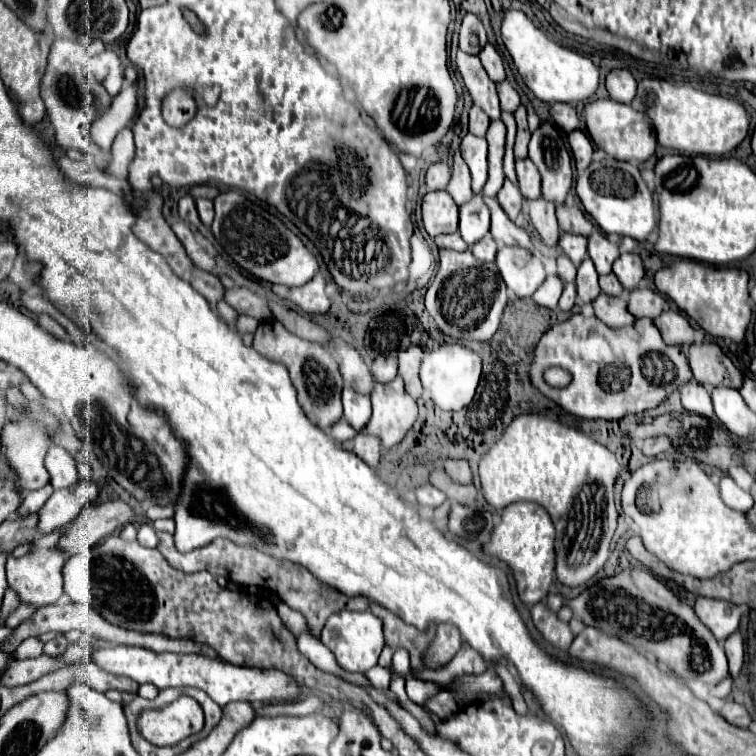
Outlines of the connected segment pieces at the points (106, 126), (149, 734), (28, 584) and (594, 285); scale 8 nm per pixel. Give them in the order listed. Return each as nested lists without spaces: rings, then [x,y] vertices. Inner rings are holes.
[[[131,85],[125,87],[117,97],[113,97],[109,111],[105,111],[101,119],[93,121],[93,127],[89,129],[91,139],[97,141],[101,149],[111,149],[115,135],[123,127],[129,127],[133,123],[135,111],[137,111],[137,89],[135,85]]]
[[[181,696],[165,709],[143,711],[139,717],[139,733],[153,745],[177,745],[181,739],[199,733],[204,722],[200,704],[194,698]]]
[[[55,531],[43,537],[37,537],[33,541],[33,551],[21,559],[15,559],[13,555],[7,557],[7,573],[9,573],[9,587],[19,595],[21,603],[29,603],[33,607],[53,605],[63,595],[63,575],[61,569],[65,565],[67,555],[57,549],[59,537],[63,531]]]
[[[589,257],[577,269],[577,281],[575,283],[577,283],[577,297],[583,303],[591,303],[601,293],[599,283],[597,283],[597,271],[595,271],[593,261]]]

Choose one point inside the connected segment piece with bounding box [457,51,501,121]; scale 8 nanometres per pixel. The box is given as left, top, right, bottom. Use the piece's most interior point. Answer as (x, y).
(484, 94)

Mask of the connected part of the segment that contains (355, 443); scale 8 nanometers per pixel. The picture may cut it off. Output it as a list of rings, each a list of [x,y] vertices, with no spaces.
[[[357,433],[355,439],[345,441],[341,447],[345,447],[345,451],[353,451],[355,455],[359,455],[359,459],[369,463],[369,467],[377,469],[377,465],[379,465],[379,451],[381,451],[381,443],[379,443],[377,437]]]

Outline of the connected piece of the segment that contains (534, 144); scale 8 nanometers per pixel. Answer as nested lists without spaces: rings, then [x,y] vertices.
[[[541,123],[531,135],[529,159],[541,175],[543,199],[555,205],[565,203],[571,189],[571,155],[553,123]]]

